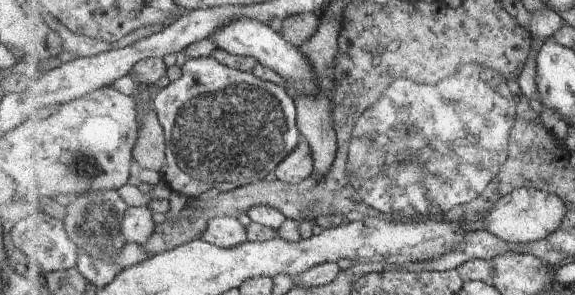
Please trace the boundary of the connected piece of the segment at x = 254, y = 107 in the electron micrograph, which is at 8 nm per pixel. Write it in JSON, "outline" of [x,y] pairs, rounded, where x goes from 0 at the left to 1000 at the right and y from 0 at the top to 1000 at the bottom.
{"outline":[[[370,190],[325,203],[317,224],[317,258],[311,271],[297,278],[290,295],[270,308],[266,369],[273,380],[273,393],[287,437],[290,471],[290,549],[278,580],[282,610],[289,617],[297,644],[308,654],[320,654],[325,671],[332,675],[344,675],[344,664],[353,658],[353,617],[363,617],[363,624],[374,631],[374,637],[398,637],[398,647],[403,647],[405,637],[409,637],[409,576],[412,576],[412,556],[416,556],[416,563],[426,563],[426,569],[437,576],[437,583],[450,583],[450,590],[461,590],[461,597],[471,590],[471,583],[480,583],[480,569],[489,549],[523,492],[523,468],[527,464],[518,431],[515,336],[508,329],[508,315],[494,292],[485,292],[485,285],[478,285],[477,278],[464,278],[438,244],[431,247],[398,231],[398,224],[391,224],[390,214],[377,210],[377,200]]]}

